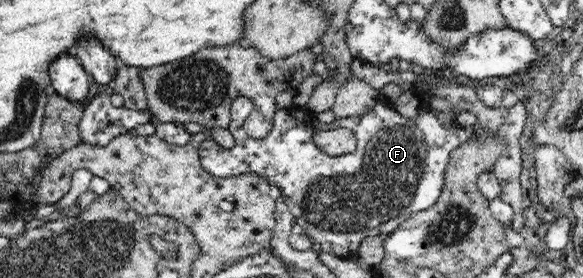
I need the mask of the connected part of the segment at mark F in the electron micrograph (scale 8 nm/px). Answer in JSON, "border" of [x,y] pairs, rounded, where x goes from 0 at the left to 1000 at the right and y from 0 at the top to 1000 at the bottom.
{"border":[[[408,349],[396,374],[396,424],[391,468],[403,496],[400,532],[384,532],[365,504],[352,504],[340,532],[343,594],[372,637],[408,633],[408,626],[446,626],[482,691],[482,716],[494,737],[504,795],[520,820],[547,903],[564,906],[581,924],[605,928],[617,871],[628,849],[667,845],[707,770],[738,748],[755,705],[762,622],[770,586],[772,550],[808,493],[808,475],[789,453],[786,464],[765,460],[748,406],[719,399],[717,417],[686,417],[676,378],[654,360],[624,410],[576,424],[573,460],[593,457],[611,486],[611,540],[600,554],[566,561],[545,536],[537,507],[545,446],[542,410],[528,388],[496,381],[475,392],[468,417],[465,471],[453,496],[431,496],[415,457],[432,392],[431,356]]]}

